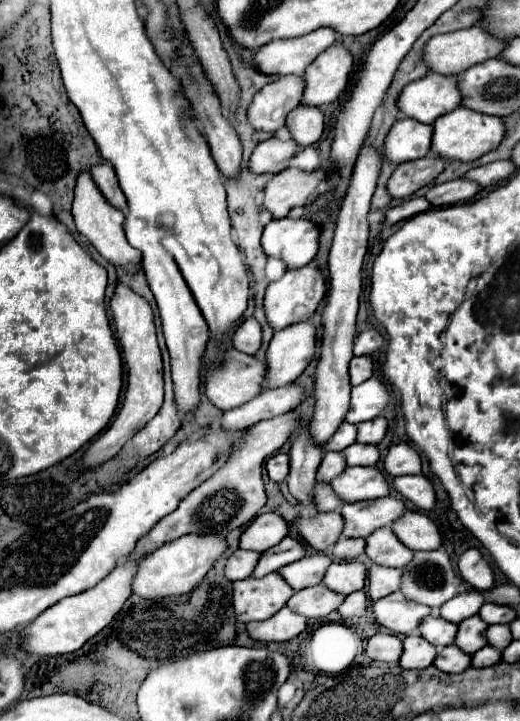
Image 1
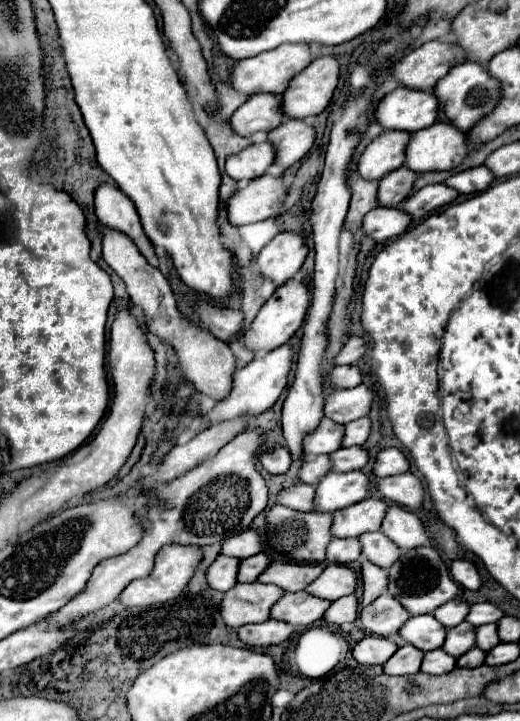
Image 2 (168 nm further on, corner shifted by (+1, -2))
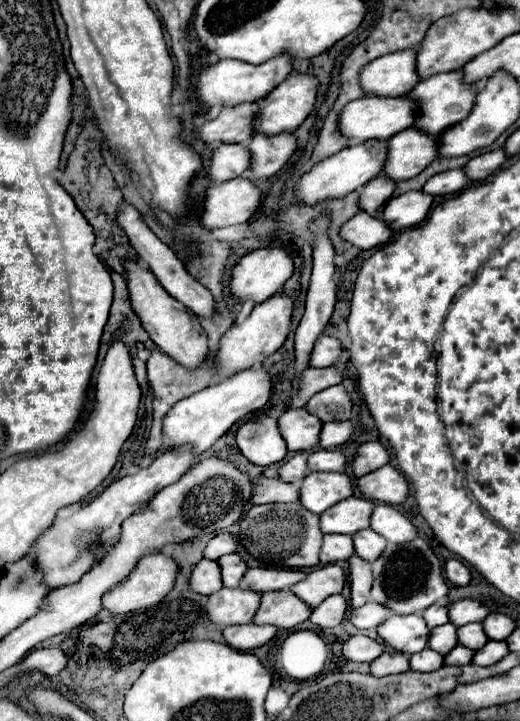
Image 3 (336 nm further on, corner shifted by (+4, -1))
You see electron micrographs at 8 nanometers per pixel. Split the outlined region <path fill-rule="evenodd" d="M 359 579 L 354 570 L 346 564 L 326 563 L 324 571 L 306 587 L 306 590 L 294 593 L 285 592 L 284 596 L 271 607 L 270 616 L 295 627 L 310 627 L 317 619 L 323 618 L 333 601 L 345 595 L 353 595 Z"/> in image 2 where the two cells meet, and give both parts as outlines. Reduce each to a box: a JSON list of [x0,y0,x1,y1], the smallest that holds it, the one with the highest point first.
[[305,563,359,601],[270,591,333,627]]

